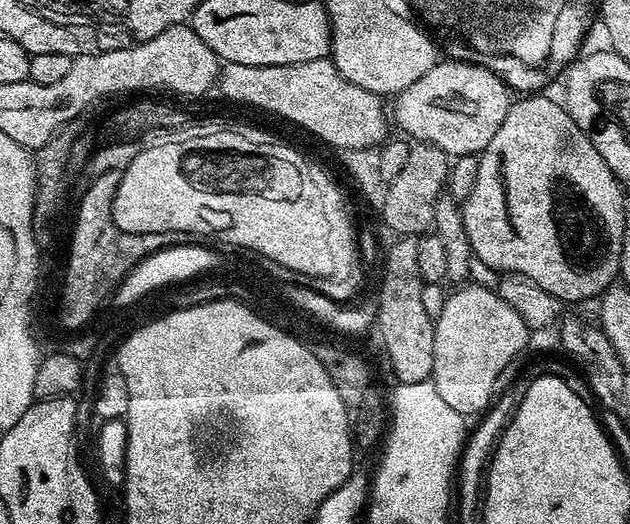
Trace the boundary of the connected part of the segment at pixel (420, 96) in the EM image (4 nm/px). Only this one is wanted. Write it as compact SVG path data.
M440 60L434 68L430 68L430 72L426 72L426 76L422 76L422 80L395 95L394 122L409 134L409 139L434 144L449 156L479 155L490 140L494 140L498 112L508 109L508 96L508 87L483 64L475 66L472 62Z

